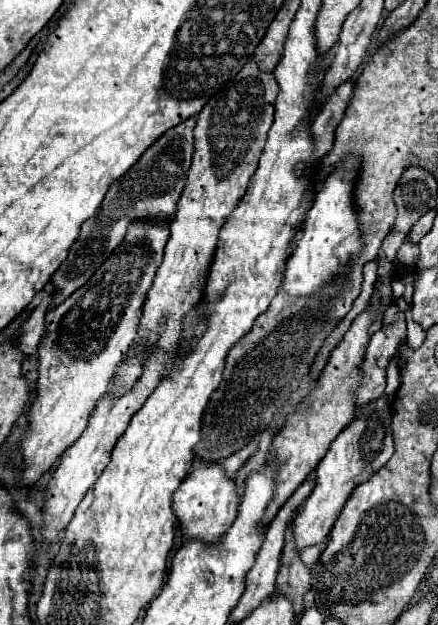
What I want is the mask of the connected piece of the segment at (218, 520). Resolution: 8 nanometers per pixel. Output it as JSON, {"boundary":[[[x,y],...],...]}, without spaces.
{"boundary":[[[202,463],[192,467],[192,471],[186,475],[178,491],[172,499],[174,513],[182,525],[182,529],[192,539],[212,541],[220,539],[222,533],[230,527],[230,523],[236,517],[238,511],[238,493],[236,493],[236,479],[228,477],[222,463]]]}

